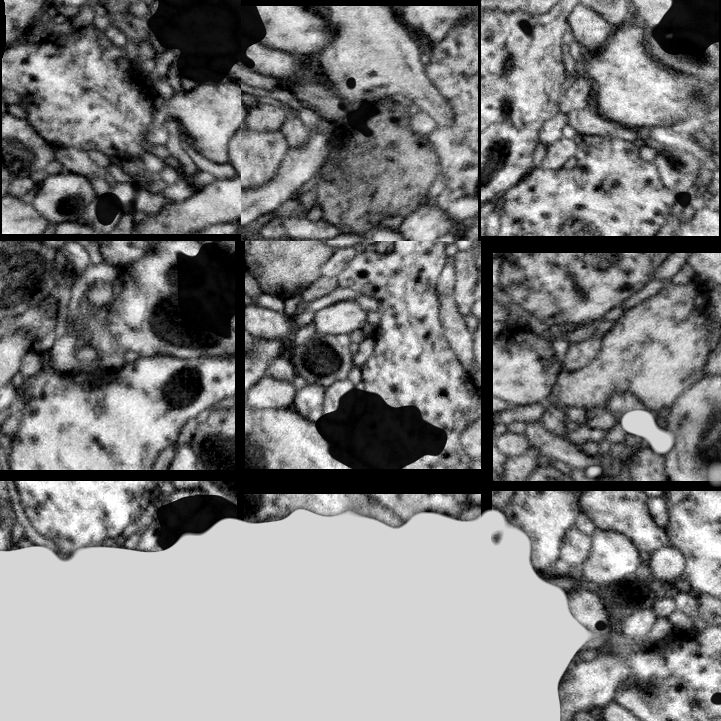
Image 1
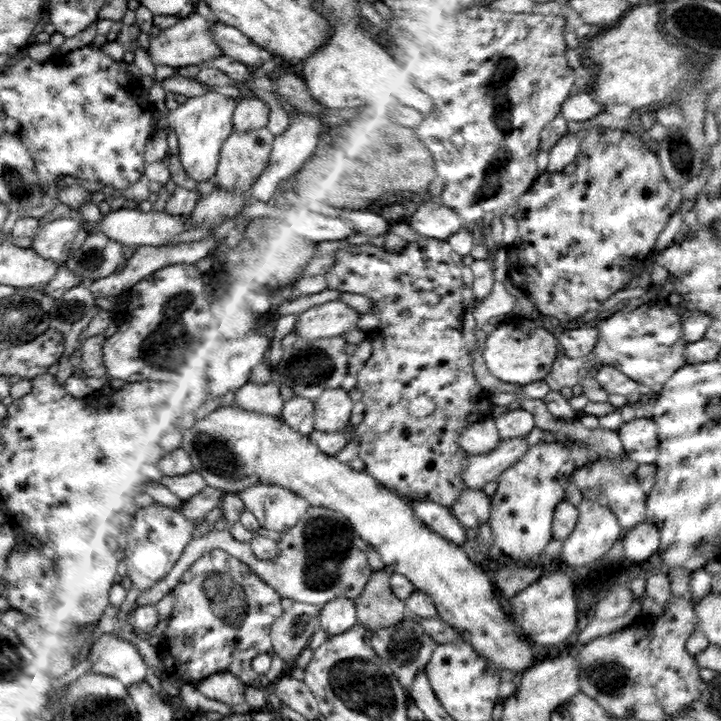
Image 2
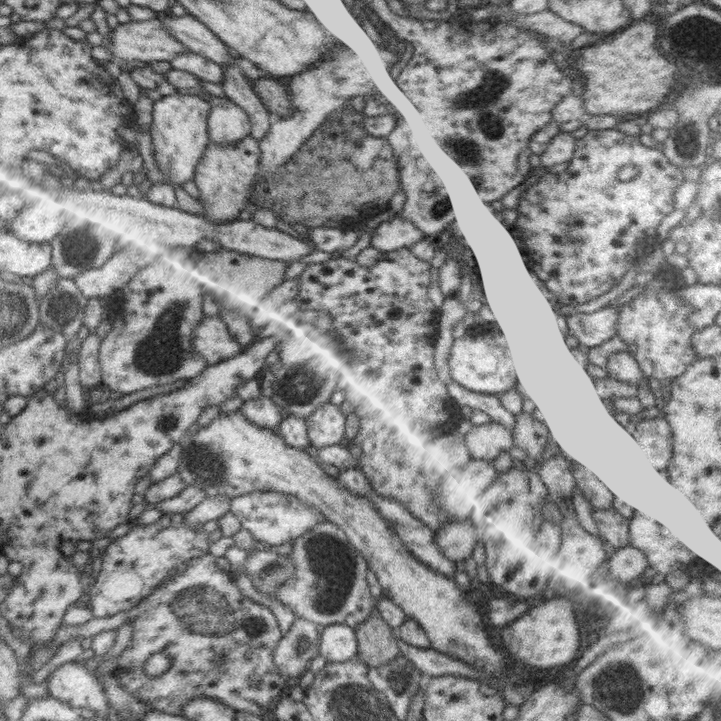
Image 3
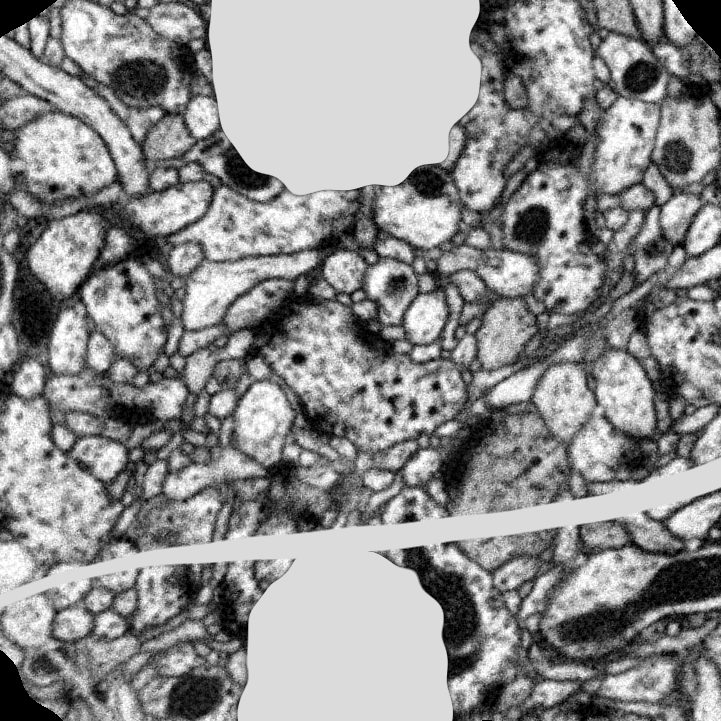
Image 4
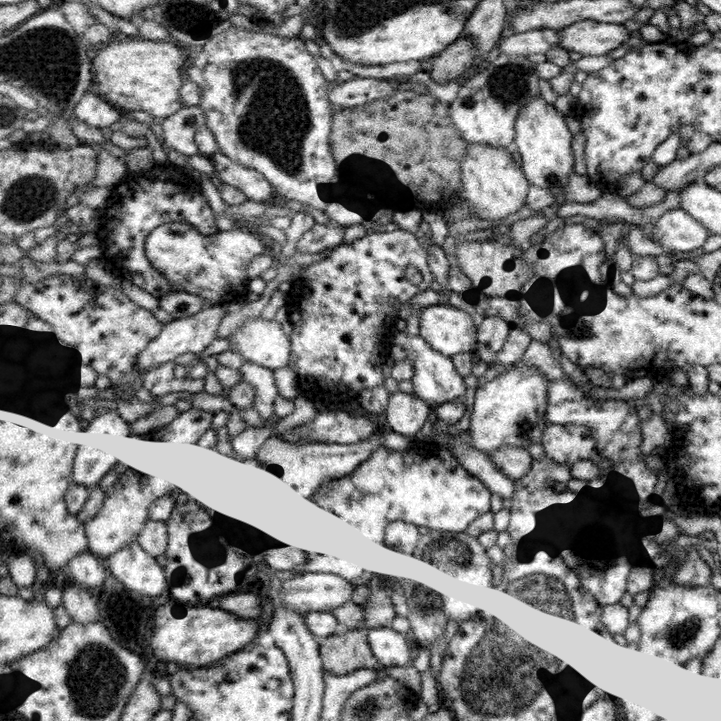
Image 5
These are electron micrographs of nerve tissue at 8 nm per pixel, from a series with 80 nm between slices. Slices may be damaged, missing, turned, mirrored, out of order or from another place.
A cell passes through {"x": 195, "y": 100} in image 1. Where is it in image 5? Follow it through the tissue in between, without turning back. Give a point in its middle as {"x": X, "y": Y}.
{"x": 542, "y": 135}

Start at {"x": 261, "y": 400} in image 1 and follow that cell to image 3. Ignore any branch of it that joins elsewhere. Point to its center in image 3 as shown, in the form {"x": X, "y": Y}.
{"x": 262, "y": 411}

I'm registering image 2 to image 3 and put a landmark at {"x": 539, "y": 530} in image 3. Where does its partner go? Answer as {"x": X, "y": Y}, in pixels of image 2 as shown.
{"x": 555, "y": 505}

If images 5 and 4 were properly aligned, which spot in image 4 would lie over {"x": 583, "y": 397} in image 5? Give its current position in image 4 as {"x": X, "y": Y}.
{"x": 492, "y": 167}

